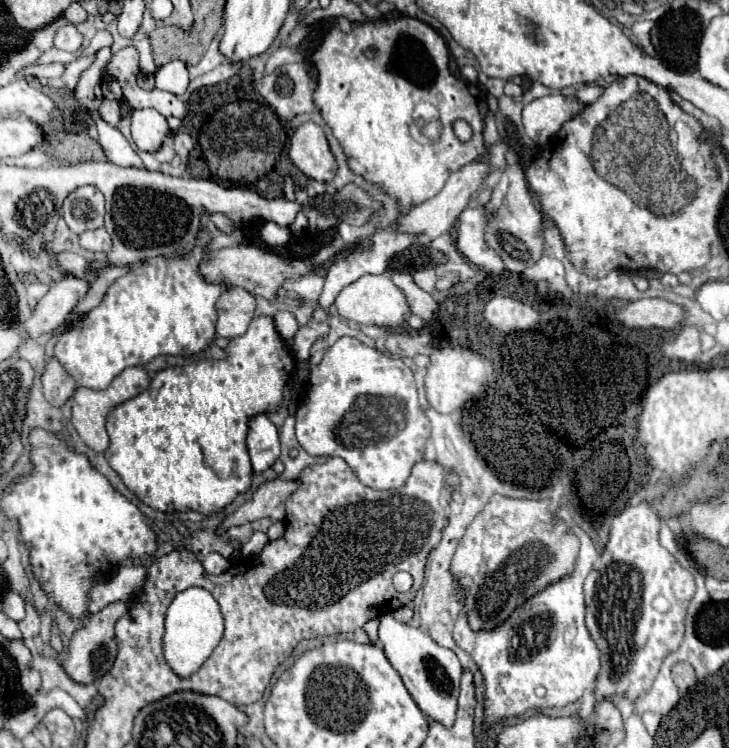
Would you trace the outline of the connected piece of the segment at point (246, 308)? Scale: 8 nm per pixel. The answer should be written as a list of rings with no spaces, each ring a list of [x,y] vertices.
[[[228,288],[216,302],[216,308],[216,334],[224,338],[236,338],[246,332],[250,320],[254,318],[256,298],[250,292],[244,292],[244,288]]]

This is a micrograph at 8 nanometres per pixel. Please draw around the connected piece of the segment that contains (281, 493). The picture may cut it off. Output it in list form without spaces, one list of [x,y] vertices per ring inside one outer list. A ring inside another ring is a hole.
[[[268,480],[264,482],[254,496],[244,502],[234,514],[226,516],[220,532],[224,532],[228,526],[234,524],[246,524],[260,518],[272,518],[272,520],[284,520],[284,502],[286,498],[300,486],[300,480]]]

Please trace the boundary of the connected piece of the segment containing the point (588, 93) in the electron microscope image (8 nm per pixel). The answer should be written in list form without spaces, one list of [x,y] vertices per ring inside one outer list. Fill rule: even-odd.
[[[588,84],[584,88],[577,90],[576,98],[584,104],[591,104],[598,99],[602,92],[602,87],[596,84]]]

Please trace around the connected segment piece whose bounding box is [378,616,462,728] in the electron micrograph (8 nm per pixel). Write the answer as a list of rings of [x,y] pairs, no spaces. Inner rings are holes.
[[[380,616],[378,636],[384,646],[386,658],[390,660],[394,670],[400,674],[406,690],[410,692],[418,708],[430,720],[440,722],[446,728],[452,728],[456,718],[456,700],[460,694],[460,676],[462,676],[462,666],[456,654],[448,648],[438,646],[426,632],[412,628],[408,624],[402,624],[392,616]]]

